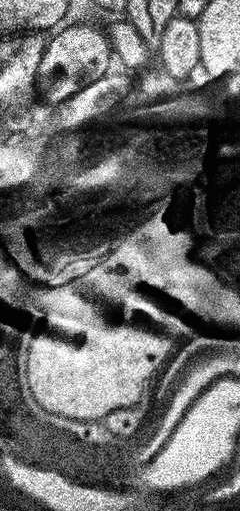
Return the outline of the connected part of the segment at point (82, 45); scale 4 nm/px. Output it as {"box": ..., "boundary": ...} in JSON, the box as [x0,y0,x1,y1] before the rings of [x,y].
{"box":[38,25,114,103],"boundary":[[[67,25],[57,28],[47,38],[40,64],[38,89],[52,103],[70,99],[82,85],[109,72],[111,65],[108,64],[114,61],[112,44],[103,28],[99,29],[96,25]]]}

